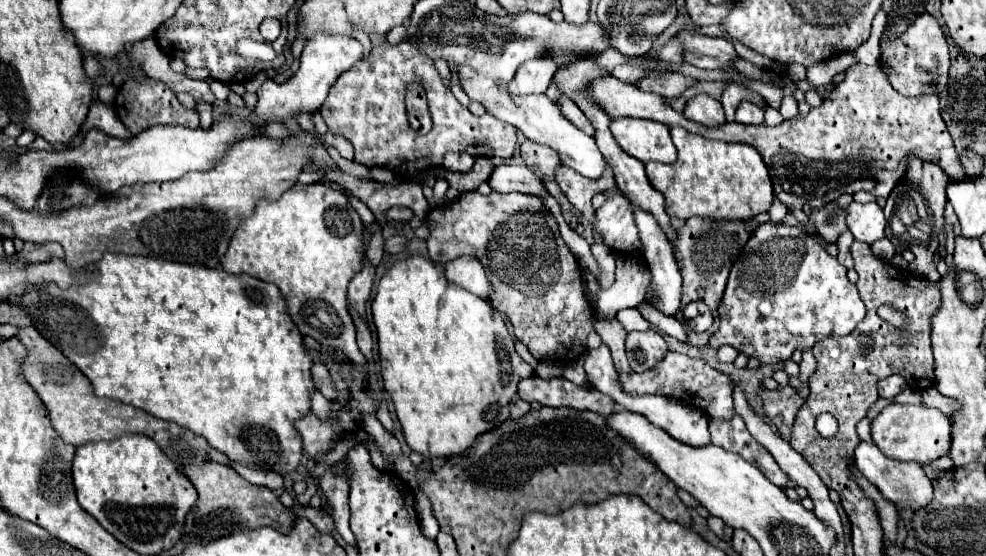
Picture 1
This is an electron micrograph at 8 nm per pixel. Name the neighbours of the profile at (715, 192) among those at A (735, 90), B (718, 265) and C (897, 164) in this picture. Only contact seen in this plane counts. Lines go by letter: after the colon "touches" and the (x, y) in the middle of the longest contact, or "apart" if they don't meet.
A: apart
B: touches (716, 219)
C: touches (733, 142)

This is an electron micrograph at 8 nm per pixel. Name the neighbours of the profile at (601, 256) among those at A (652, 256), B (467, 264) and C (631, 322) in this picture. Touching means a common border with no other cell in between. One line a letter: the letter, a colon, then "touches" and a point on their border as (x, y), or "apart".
A: apart
B: apart
C: apart

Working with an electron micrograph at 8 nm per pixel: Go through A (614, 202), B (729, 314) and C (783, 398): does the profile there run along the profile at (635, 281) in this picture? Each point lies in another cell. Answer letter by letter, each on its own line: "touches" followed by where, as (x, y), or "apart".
A: touches (630, 254)
B: apart
C: apart

